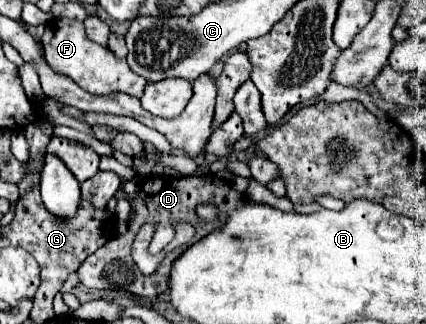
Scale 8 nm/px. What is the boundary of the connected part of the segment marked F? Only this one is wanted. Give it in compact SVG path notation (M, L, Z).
M52 19L40 39L46 63L60 75L66 75L74 79L76 85L80 85L84 91L92 95L112 95L116 91L128 93L132 97L142 97L146 79L142 77L130 77L130 67L124 59L118 59L108 47L102 47L90 39L86 39L84 23L76 19Z

